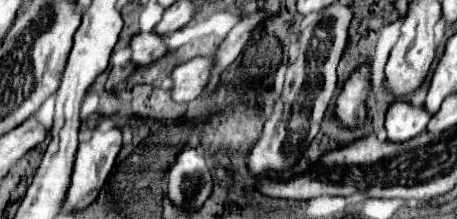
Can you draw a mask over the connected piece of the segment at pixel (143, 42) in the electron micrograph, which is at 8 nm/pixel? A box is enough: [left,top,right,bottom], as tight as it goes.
[130,32,168,66]

